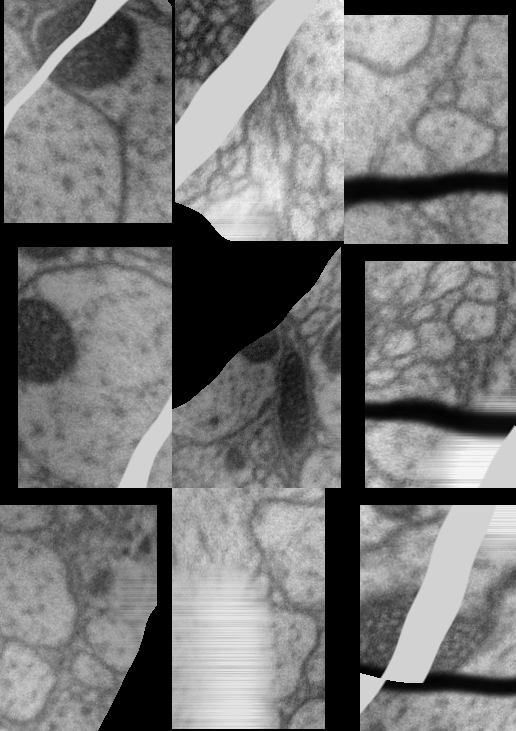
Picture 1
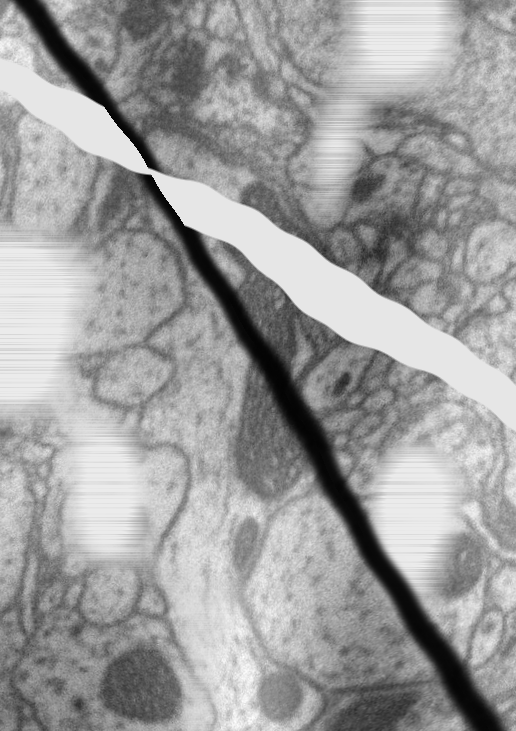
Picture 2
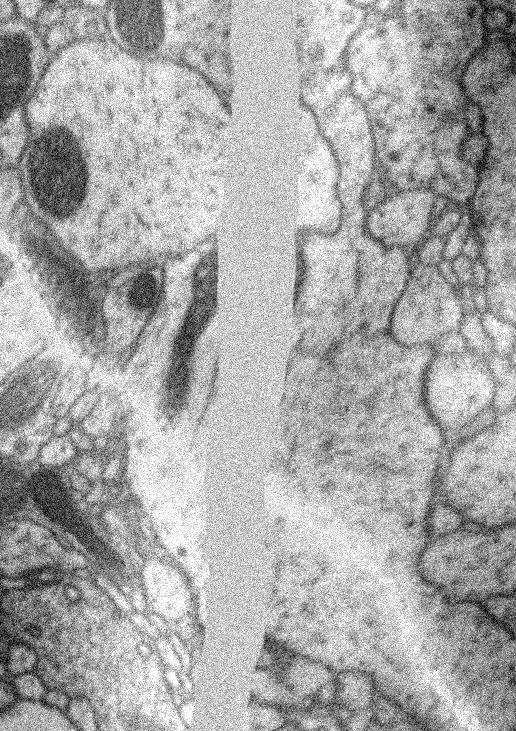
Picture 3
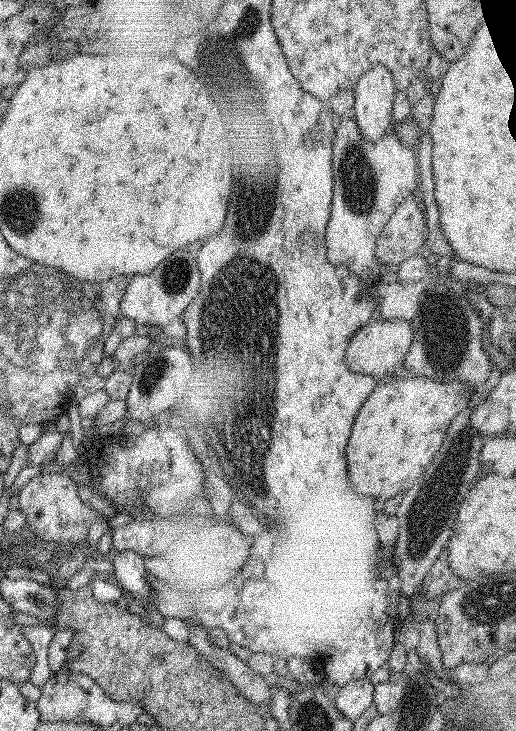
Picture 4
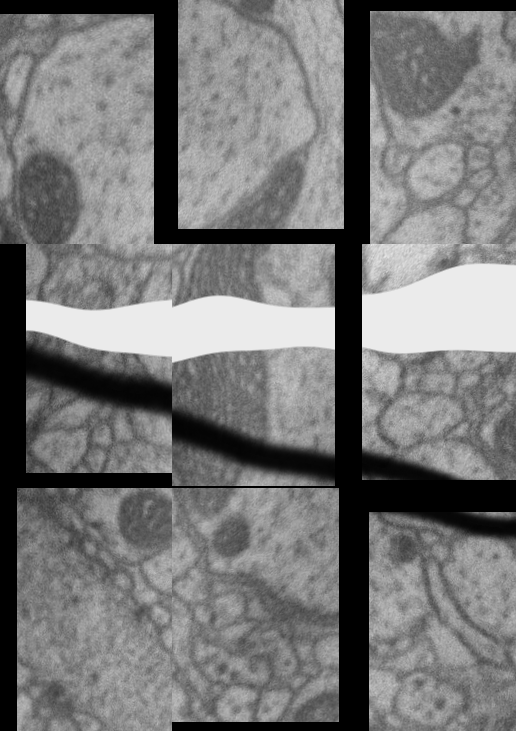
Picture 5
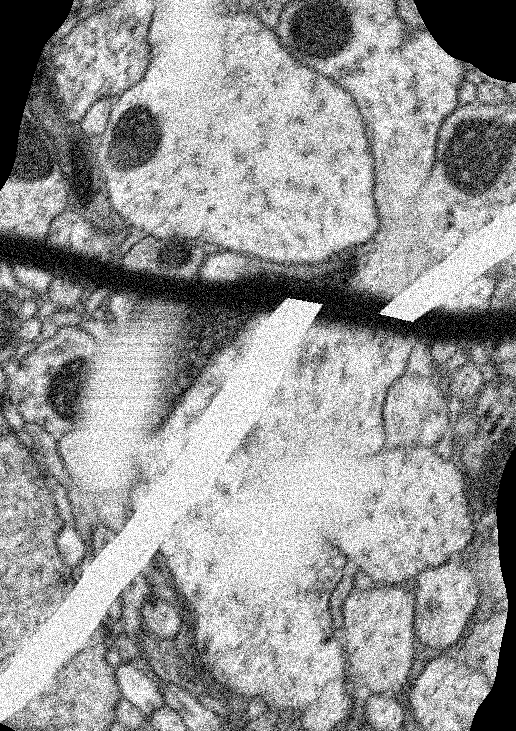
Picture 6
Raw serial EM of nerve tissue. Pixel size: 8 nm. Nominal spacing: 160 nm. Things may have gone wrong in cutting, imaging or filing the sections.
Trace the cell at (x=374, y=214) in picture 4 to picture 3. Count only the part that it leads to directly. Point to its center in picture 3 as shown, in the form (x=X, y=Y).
(x=432, y=305)

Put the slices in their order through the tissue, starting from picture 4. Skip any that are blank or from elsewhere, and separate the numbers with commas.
4, 2, 5, 6, 1, 3

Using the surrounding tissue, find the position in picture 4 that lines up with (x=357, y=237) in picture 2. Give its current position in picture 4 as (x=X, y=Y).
(x=174, y=480)

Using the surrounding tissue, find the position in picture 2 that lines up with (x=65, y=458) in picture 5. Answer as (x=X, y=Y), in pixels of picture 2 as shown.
(x=463, y=200)

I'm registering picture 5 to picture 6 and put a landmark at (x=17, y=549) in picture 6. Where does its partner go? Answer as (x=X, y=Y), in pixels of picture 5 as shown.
(x=142, y=679)

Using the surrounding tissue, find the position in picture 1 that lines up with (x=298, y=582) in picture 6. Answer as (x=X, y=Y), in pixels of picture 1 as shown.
(x=218, y=570)

